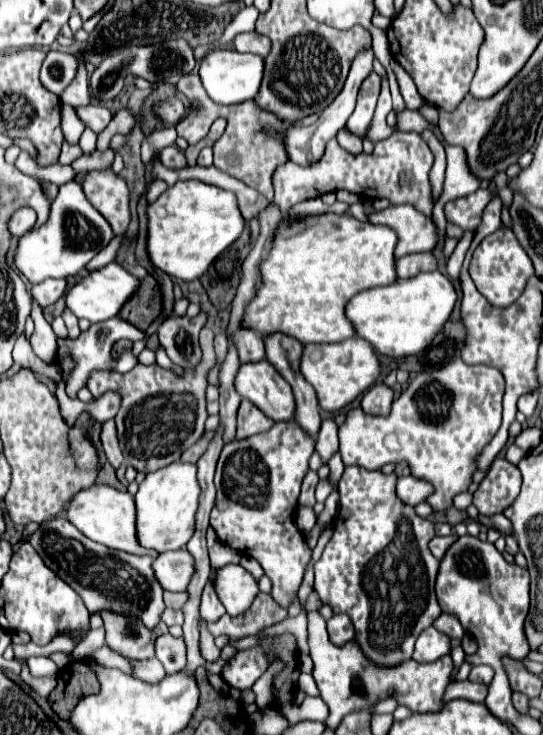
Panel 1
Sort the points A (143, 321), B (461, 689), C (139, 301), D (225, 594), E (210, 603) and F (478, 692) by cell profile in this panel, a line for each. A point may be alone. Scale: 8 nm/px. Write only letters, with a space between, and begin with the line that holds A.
A C
B F
D
E

